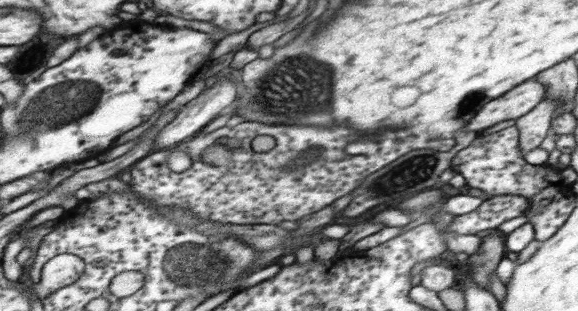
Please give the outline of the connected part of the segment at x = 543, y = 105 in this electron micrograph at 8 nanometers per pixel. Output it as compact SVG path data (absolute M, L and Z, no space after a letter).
M542 99L536 107L515 119L518 130L518 147L524 155L538 147L547 135L554 110L560 106L560 99Z

